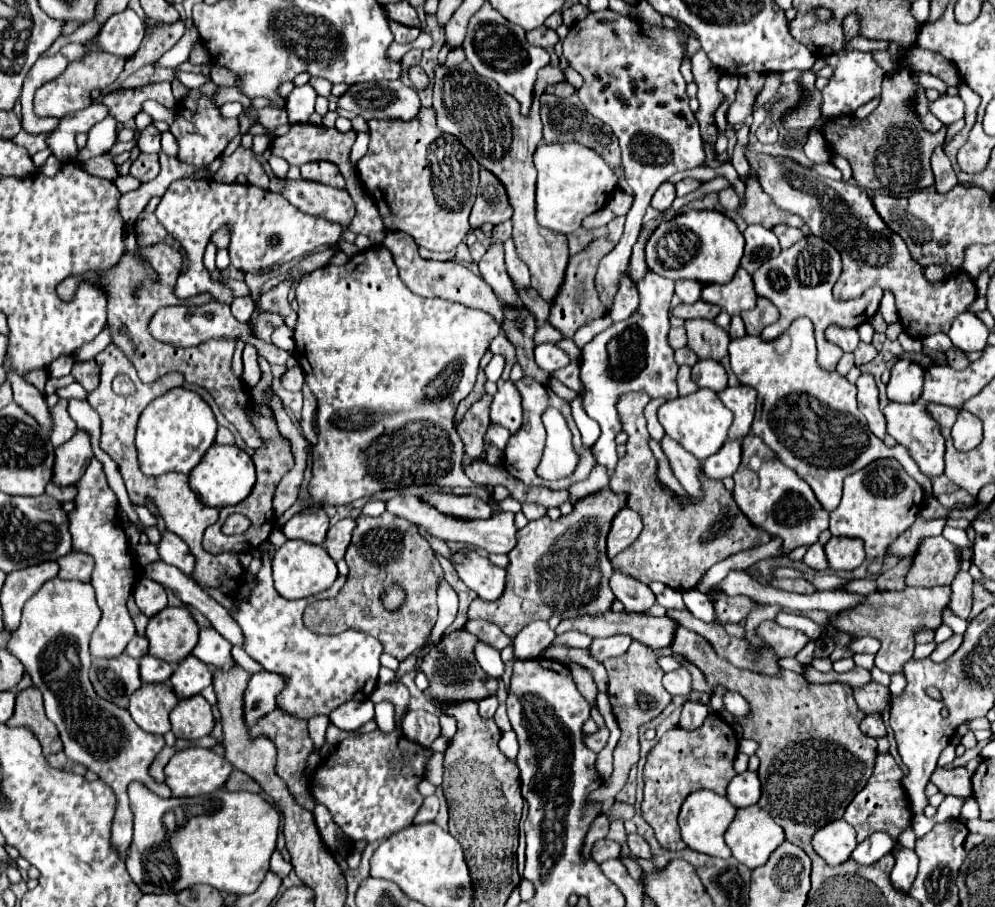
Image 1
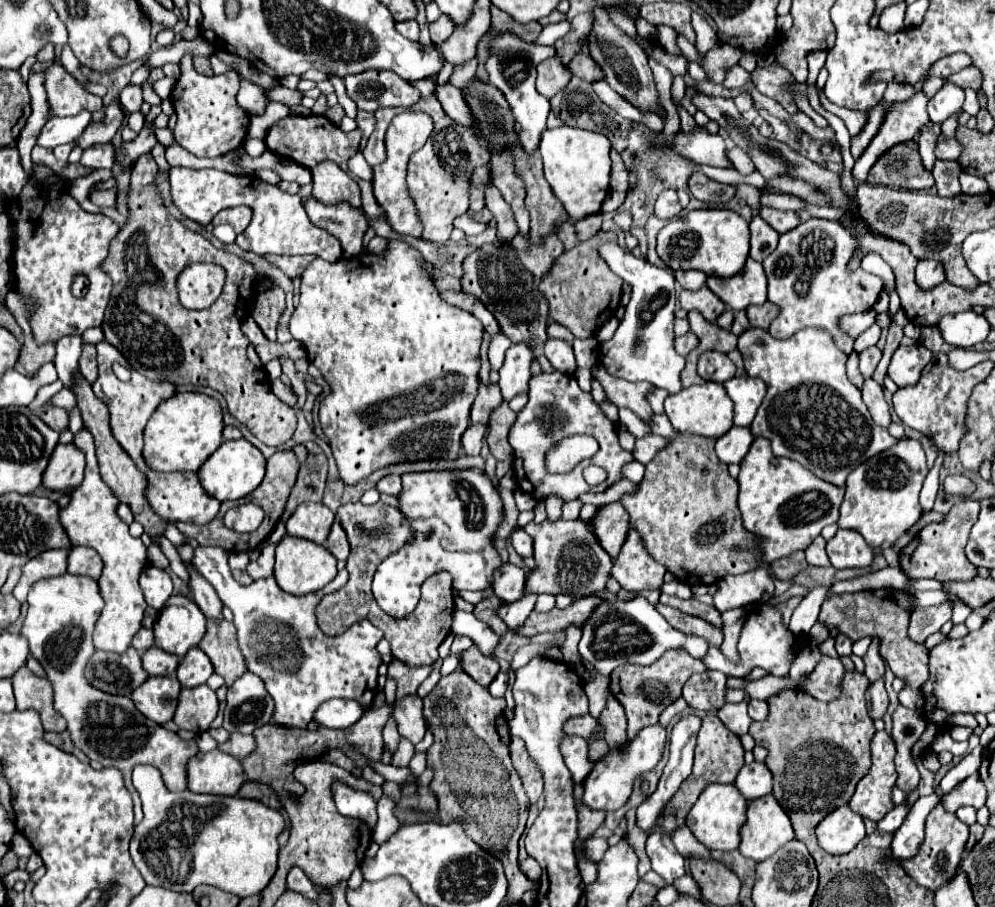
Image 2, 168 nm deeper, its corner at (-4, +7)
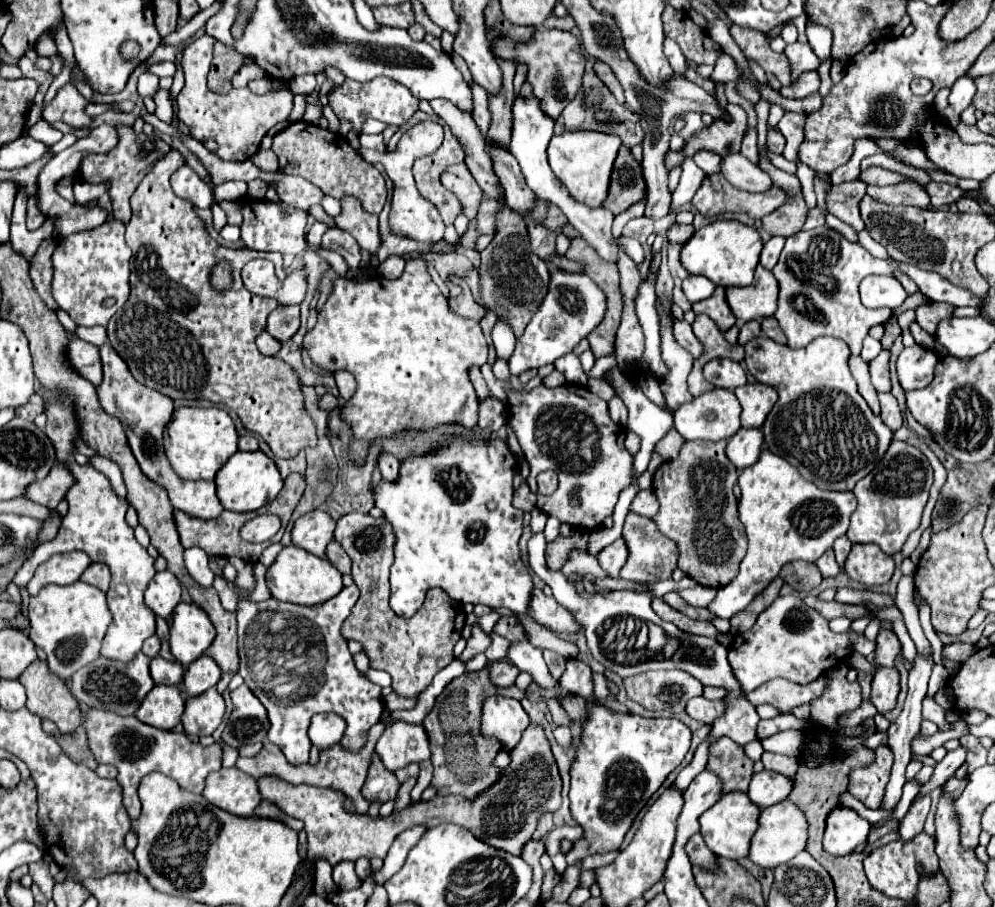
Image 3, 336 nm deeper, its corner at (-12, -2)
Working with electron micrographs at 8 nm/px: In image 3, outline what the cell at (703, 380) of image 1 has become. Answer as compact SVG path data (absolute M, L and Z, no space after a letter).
M712 359L704 365L704 377L714 387L722 389L736 389L740 385L746 385L746 371L740 363L730 359Z

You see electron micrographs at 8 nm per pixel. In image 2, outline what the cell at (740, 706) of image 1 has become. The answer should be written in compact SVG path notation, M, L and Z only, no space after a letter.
M752 698L748 702L748 714L750 714L752 720L764 720L768 716L768 704L764 700Z

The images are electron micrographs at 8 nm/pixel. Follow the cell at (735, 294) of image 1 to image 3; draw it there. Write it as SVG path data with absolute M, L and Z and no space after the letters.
M762 265L756 267L752 285L726 289L726 295L732 313L744 323L752 319L760 321L764 317L772 317L778 309L778 281L774 279L772 271L764 269Z

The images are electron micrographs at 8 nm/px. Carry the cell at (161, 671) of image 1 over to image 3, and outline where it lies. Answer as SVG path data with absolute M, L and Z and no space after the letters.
M160 655L150 661L150 675L154 683L164 683L164 685L178 685L184 675L184 667L174 661L166 661Z

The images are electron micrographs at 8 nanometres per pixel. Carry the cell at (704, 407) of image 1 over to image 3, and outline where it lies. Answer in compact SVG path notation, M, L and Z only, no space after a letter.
M712 389L710 393L704 393L692 399L690 403L684 403L678 411L674 411L674 427L688 441L730 439L740 429L740 403L736 395L728 389Z

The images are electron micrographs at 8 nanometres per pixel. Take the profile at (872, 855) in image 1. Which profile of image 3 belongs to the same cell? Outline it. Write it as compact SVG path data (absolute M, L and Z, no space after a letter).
M960 745L958 749L954 749L954 751L948 751L946 757L936 765L936 771L934 771L932 779L920 789L920 795L922 795L922 793L924 793L924 795L930 795L932 789L940 787L948 777L952 777L954 771L966 761L966 753L968 753L968 749L962 747L962 745Z

